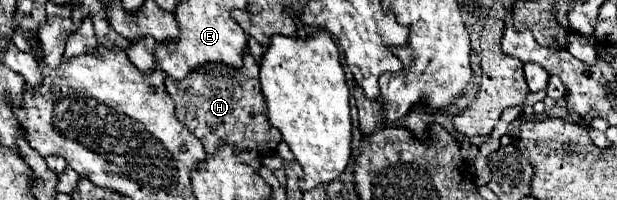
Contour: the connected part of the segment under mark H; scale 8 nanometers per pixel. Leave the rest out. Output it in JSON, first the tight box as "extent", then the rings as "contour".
{"extent":[165,52,281,156],"contour":[[[245,52],[241,68],[229,68],[225,64],[203,64],[195,68],[185,80],[165,80],[167,94],[175,102],[179,122],[193,132],[205,150],[213,154],[223,142],[235,152],[255,150],[261,156],[273,154],[281,142],[279,130],[273,130],[265,118],[265,102],[259,86],[259,64]]]}

